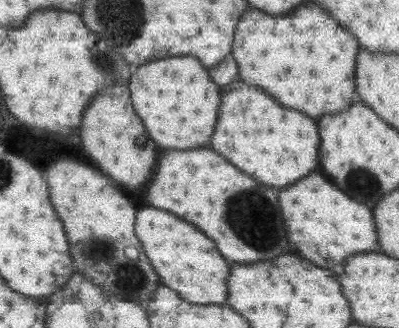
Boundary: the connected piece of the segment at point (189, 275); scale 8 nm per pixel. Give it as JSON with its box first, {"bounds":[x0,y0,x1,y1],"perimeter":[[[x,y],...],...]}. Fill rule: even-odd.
{"bounds":[135,208,231,305],"perimeter":[[[155,208],[137,210],[135,234],[147,246],[147,258],[155,262],[155,270],[163,274],[163,284],[179,290],[183,298],[200,305],[223,305],[229,296],[228,278],[231,264],[217,252],[215,242],[201,234],[189,222]]]}

